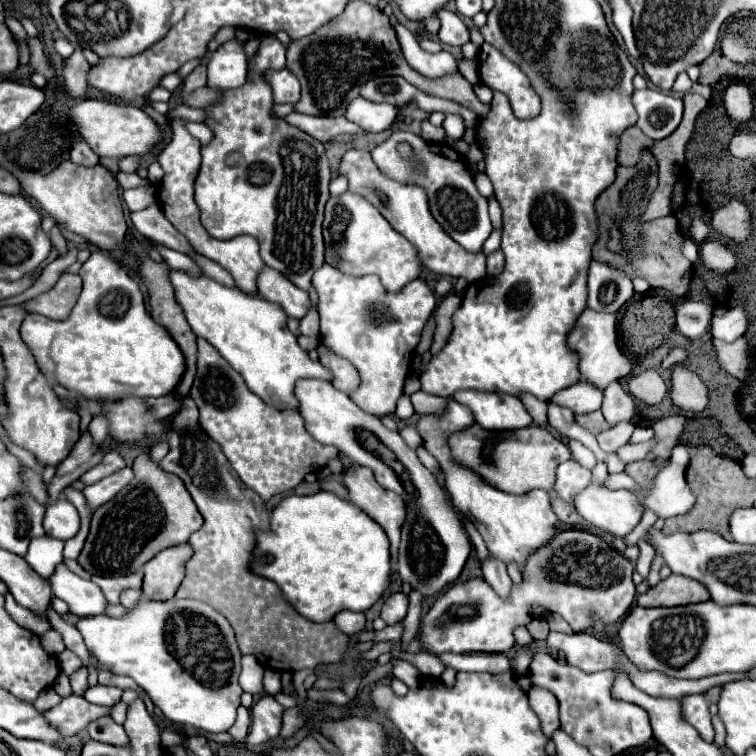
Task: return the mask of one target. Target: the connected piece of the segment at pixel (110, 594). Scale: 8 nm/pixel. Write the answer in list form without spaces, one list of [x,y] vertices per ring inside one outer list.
[[[130,573],[130,575],[120,575],[120,577],[100,577],[94,575],[92,581],[100,585],[104,597],[108,603],[118,603],[118,597],[124,589],[128,587],[140,587],[142,585],[142,573]]]

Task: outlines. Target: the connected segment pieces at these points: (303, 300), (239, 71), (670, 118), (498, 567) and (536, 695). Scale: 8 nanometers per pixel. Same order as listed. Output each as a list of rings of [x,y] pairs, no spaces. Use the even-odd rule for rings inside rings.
[[[264,267],[258,275],[258,293],[270,303],[280,305],[288,317],[302,319],[312,307],[312,301],[304,289],[296,289],[292,281],[270,267]]]
[[[238,39],[220,45],[208,63],[208,87],[210,89],[238,89],[246,83],[248,61]]]
[[[658,89],[634,91],[632,103],[638,111],[638,127],[650,139],[664,139],[676,131],[682,121],[682,99]]]
[[[488,555],[482,561],[482,573],[484,573],[484,579],[492,585],[492,589],[496,589],[496,593],[500,597],[508,597],[512,581],[510,581],[510,577],[506,573],[506,565],[502,561],[496,561],[496,557]]]
[[[532,687],[528,697],[530,697],[530,707],[536,711],[536,715],[542,721],[544,735],[550,737],[560,727],[556,697],[552,693],[548,693],[548,689],[540,689],[540,687]]]

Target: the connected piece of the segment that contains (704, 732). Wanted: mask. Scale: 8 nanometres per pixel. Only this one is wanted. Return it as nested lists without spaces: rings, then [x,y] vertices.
[[[712,687],[712,689],[708,689],[708,693],[704,697],[702,695],[686,695],[686,697],[682,697],[682,717],[708,743],[714,741],[714,729],[712,729],[712,723],[710,723],[708,705],[712,701],[718,701],[718,695],[720,695],[720,687]]]

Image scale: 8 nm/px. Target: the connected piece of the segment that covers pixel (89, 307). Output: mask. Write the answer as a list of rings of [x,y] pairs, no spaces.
[[[102,251],[90,255],[80,277],[84,287],[68,319],[52,321],[34,313],[22,323],[22,339],[34,353],[38,367],[56,383],[90,401],[172,393],[184,375],[184,355],[172,335],[152,321],[140,283]]]

